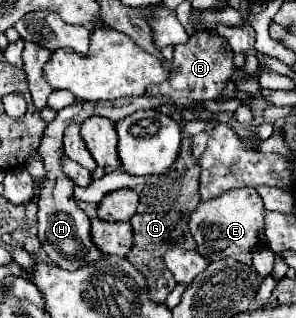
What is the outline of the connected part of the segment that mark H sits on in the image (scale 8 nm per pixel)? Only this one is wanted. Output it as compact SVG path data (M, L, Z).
M127 96L121 100L101 100L101 102L75 102L63 110L57 112L57 118L45 128L43 138L41 138L41 146L37 148L39 156L45 162L45 170L47 170L47 180L43 182L41 190L39 190L39 212L37 212L37 220L39 220L39 242L43 246L43 250L47 252L47 256L51 258L51 262L59 268L65 270L79 270L85 268L89 264L95 264L97 260L101 260L105 254L93 244L91 240L91 222L85 216L85 212L75 204L73 200L73 180L69 180L63 172L61 172L61 156L63 156L63 130L77 122L77 120L87 120L93 114L105 116L109 120L121 120L141 108L155 108L159 104L163 104L167 100L157 100L157 98L149 98L149 96Z

